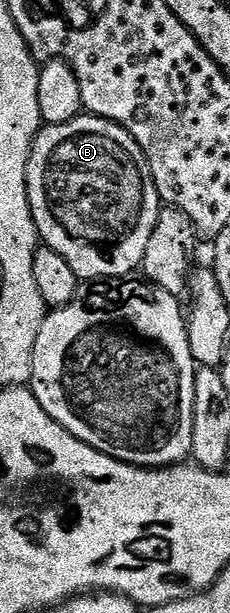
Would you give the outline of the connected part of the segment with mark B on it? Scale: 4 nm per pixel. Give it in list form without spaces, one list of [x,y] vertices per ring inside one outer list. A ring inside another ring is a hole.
[[[81,114],[73,122],[61,122],[60,124],[48,124],[40,127],[35,136],[35,141],[31,144],[31,157],[27,163],[27,197],[29,198],[31,213],[35,219],[35,230],[39,234],[40,241],[46,247],[57,250],[57,254],[61,254],[61,258],[65,258],[65,262],[69,262],[69,266],[73,266],[73,274],[77,274],[80,281],[83,282],[130,277],[134,273],[131,271],[134,268],[136,271],[143,263],[145,246],[149,246],[149,238],[153,238],[153,230],[157,226],[161,207],[157,186],[153,182],[141,146],[137,146],[135,139],[120,124],[114,124],[112,120],[102,120],[101,117],[90,114]]]

